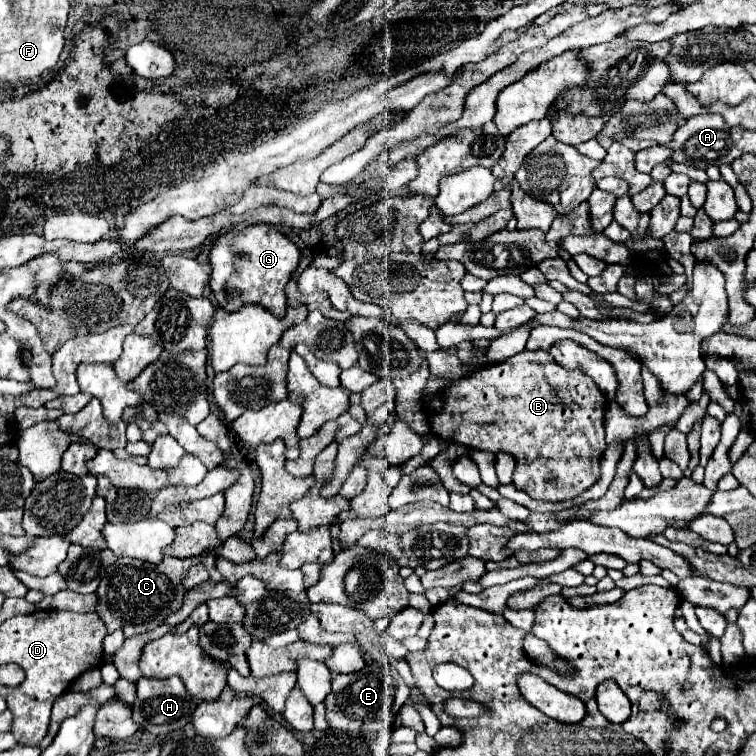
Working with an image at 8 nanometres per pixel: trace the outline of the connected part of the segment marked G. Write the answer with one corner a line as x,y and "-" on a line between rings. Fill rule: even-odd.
254,224
254,226
244,226
244,228
232,228
226,234
218,236
216,242
212,244
212,250
210,250
210,266
212,266
210,288
212,288
220,308
224,308
226,312
236,312
244,304
260,304
266,310
270,310
276,318
280,318
286,314
286,308
288,308
284,286
288,284
292,272
296,270
298,260
300,260
300,252
298,252
296,244
270,224

